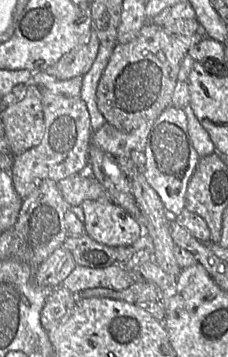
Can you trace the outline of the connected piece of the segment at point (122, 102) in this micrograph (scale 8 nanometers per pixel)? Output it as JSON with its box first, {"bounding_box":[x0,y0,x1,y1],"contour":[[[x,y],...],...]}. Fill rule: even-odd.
{"bounding_box":[96,22,206,133],"contour":[[[148,22],[129,43],[118,43],[96,89],[96,104],[107,124],[130,133],[152,122],[168,107],[178,82],[181,62],[190,47],[206,38],[203,34],[175,36]]]}

